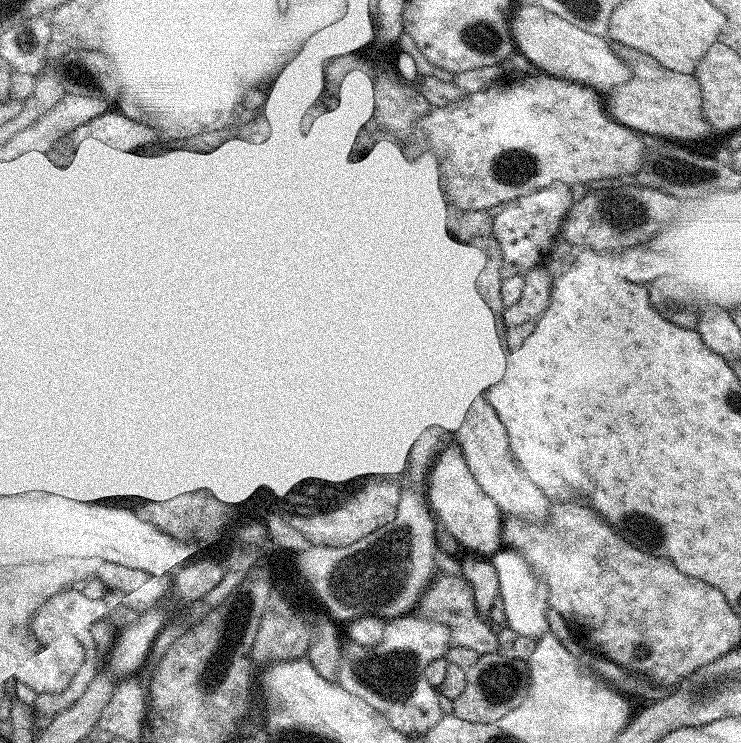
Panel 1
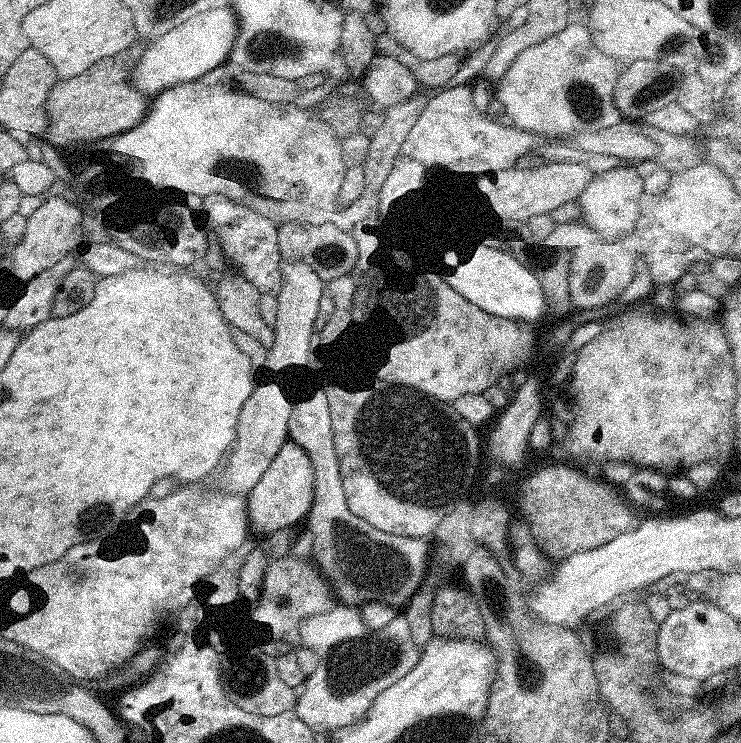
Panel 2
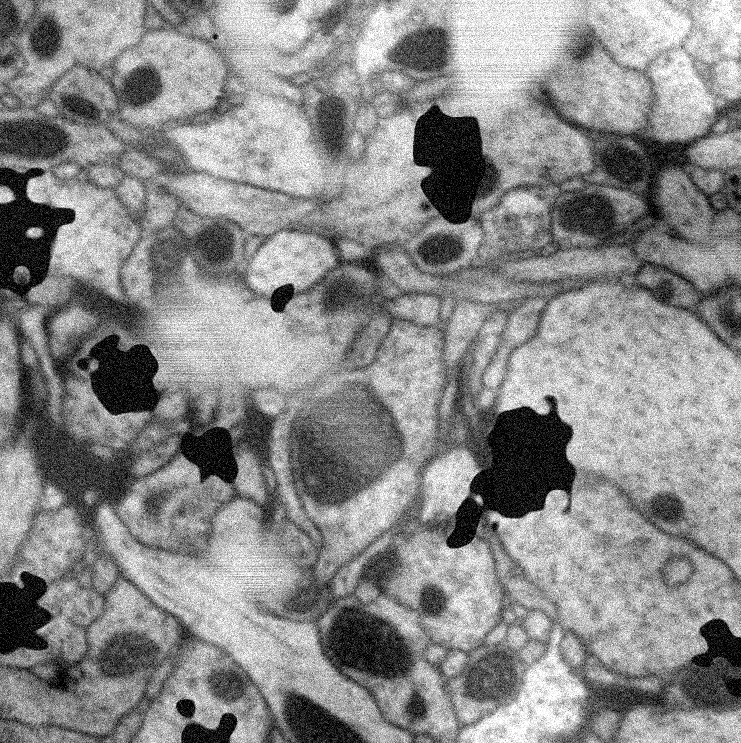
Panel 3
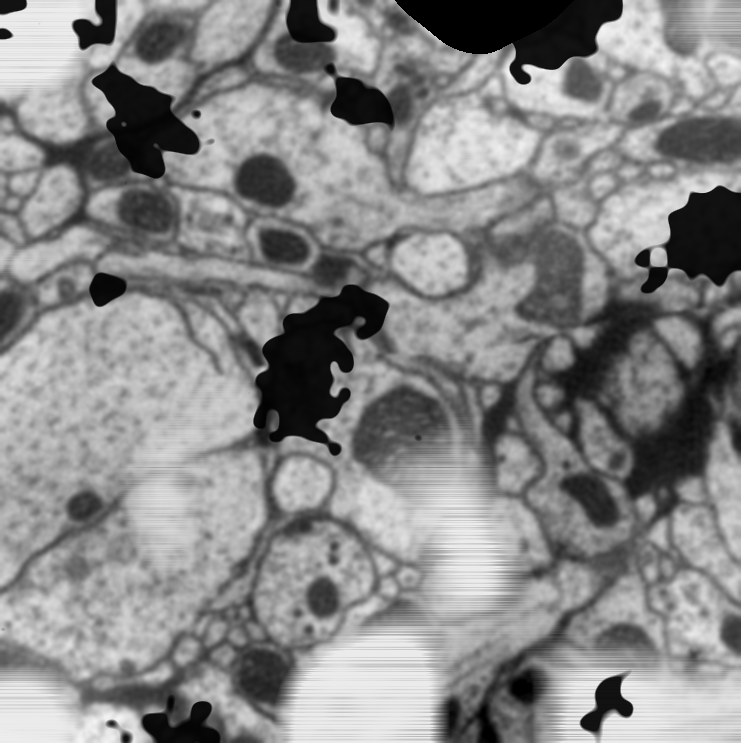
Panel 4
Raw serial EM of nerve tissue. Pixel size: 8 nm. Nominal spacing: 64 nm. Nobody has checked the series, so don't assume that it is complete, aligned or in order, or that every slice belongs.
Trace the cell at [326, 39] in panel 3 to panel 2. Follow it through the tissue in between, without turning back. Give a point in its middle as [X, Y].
[431, 74]

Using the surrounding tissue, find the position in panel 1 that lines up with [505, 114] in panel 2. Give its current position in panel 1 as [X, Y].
[236, 105]

